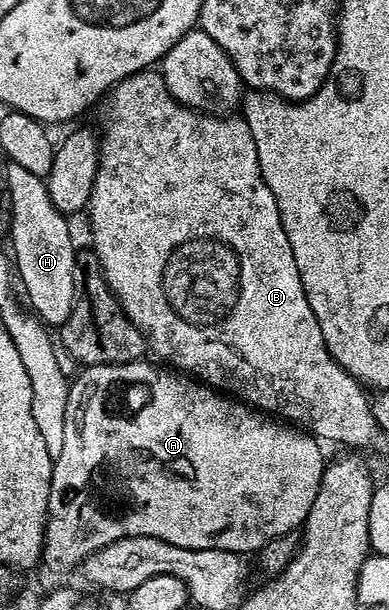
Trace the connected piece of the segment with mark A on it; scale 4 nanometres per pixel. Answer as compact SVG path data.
M142 358L126 364L91 364L82 367L77 377L72 377L67 394L67 427L63 433L63 446L53 458L45 544L41 548L41 558L35 568L37 584L42 588L42 593L46 594L68 585L71 580L69 575L76 568L78 571L92 552L128 536L150 536L163 542L171 542L171 546L183 546L191 550L260 553L275 538L288 532L297 532L305 523L311 510L311 502L315 502L315 494L319 494L319 482L325 473L327 457L321 453L322 445L310 433L298 430L288 423L278 422L272 415L262 414L250 405L210 388L208 384L188 374L170 370L160 363L148 364L147 361L148 359Z

